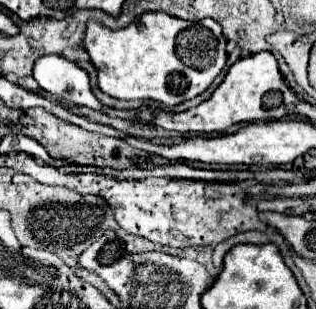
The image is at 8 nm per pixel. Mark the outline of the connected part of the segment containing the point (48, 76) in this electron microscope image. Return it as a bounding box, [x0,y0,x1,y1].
[34,56,128,118]

